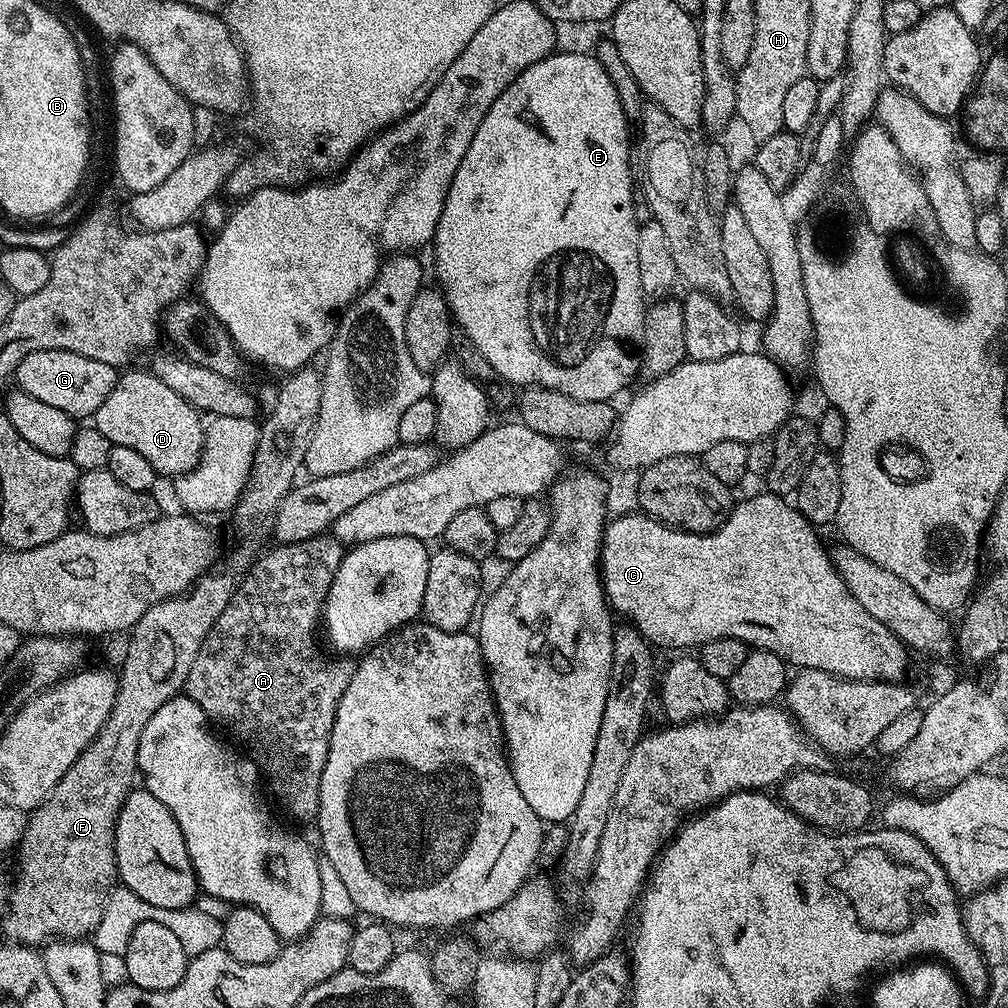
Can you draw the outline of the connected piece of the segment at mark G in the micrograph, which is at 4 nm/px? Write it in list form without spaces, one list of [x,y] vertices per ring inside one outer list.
[[[34,350],[34,354],[26,354],[26,358],[18,362],[14,373],[15,387],[19,391],[31,394],[74,418],[95,417],[98,406],[106,402],[117,379],[118,372],[113,365],[94,362],[94,358],[82,358],[82,354],[66,350]]]

